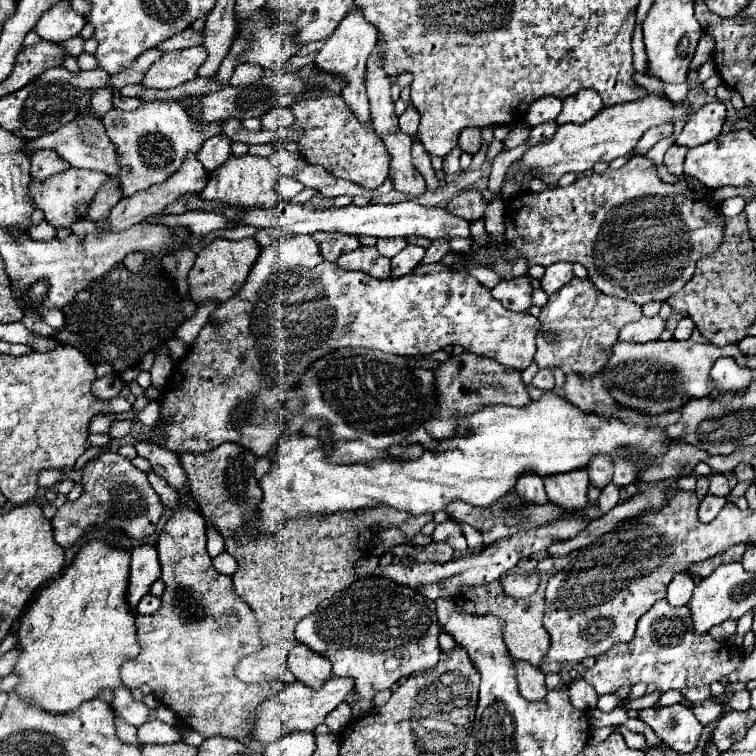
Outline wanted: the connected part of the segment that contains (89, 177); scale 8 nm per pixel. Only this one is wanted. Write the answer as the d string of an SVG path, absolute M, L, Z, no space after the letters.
M69 168L65 172L61 172L59 176L51 176L45 182L31 182L31 196L35 198L35 208L45 212L45 220L55 226L55 228L69 228L73 222L77 222L75 216L75 208L81 202L89 202L95 198L95 192L99 190L101 182L105 182L109 176L103 172L95 172L95 170L79 170L79 168Z

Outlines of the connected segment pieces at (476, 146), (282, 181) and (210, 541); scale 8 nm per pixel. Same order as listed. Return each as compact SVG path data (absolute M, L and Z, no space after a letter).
M465 128L459 136L459 148L469 154L477 154L481 150L481 128Z
M279 176L279 180L277 180L277 192L283 196L283 200L285 200L285 198L293 198L293 196L299 194L303 188L305 188L305 186L303 186L299 180L289 178L289 176Z
M207 526L207 552L215 558L215 556L221 554L223 550L225 550L223 536L221 536L213 526Z

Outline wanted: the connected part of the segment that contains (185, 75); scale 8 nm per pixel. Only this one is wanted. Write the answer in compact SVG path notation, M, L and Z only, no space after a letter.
M201 46L175 50L171 54L163 54L145 74L143 86L147 88L175 88L187 80L193 80L197 76L199 64L203 64L207 52L203 52Z

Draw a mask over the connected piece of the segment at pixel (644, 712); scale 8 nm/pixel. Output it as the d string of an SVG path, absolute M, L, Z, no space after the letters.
M685 704L641 708L637 710L637 718L651 726L653 732L679 754L693 752L703 732L701 722Z

